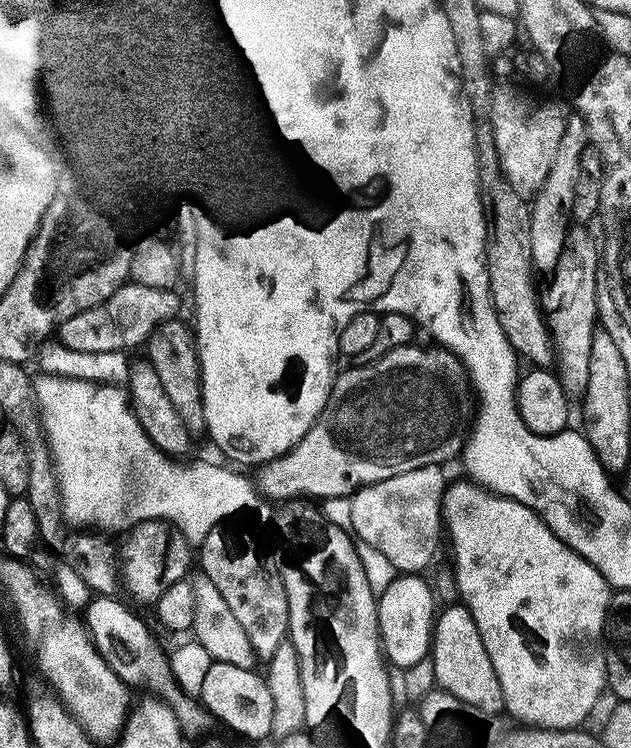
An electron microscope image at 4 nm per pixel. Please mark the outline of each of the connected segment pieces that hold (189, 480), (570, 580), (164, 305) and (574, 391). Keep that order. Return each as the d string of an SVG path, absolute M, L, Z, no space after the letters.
M41 375L39 379L35 381L37 404L60 485L63 519L69 525L89 524L92 530L123 533L134 524L132 495L135 492L137 521L162 520L177 528L193 546L204 544L211 532L229 522L236 522L239 516L257 516L260 520L271 518L273 505L265 501L249 477L247 480L231 472L236 471L231 467L219 468L216 464L192 464L183 468L183 463L161 453L132 412L129 395L123 387L92 384L89 380L67 380L61 376Z
M475 482L468 484L454 483L445 491L443 496L442 524L446 529L446 536L452 539L452 564L456 567L454 579L459 599L464 607L470 610L474 622L478 626L478 634L482 634L482 642L486 646L486 654L490 654L490 662L494 662L494 670L498 674L498 682L502 686L504 707L507 715L521 720L521 725L529 728L545 728L551 732L571 732L585 727L584 724L592 716L600 695L608 688L608 667L604 657L606 645L604 642L604 626L608 622L608 614L613 589L608 587L606 578L590 562L586 562L570 546L566 546L557 536L544 525L539 514L531 512L526 506L508 500L505 496L497 496L495 492L480 487Z
M124 285L102 306L94 306L78 318L70 318L60 328L59 343L67 348L88 354L110 354L114 352L131 353L131 348L143 349L153 334L164 324L181 319L184 304L180 301L179 291L150 290L150 286Z
M584 226L568 233L558 266L551 273L552 285L542 300L547 313L552 345L556 347L560 385L569 398L583 398L590 386L590 353L598 331L598 294L602 287L602 248Z

